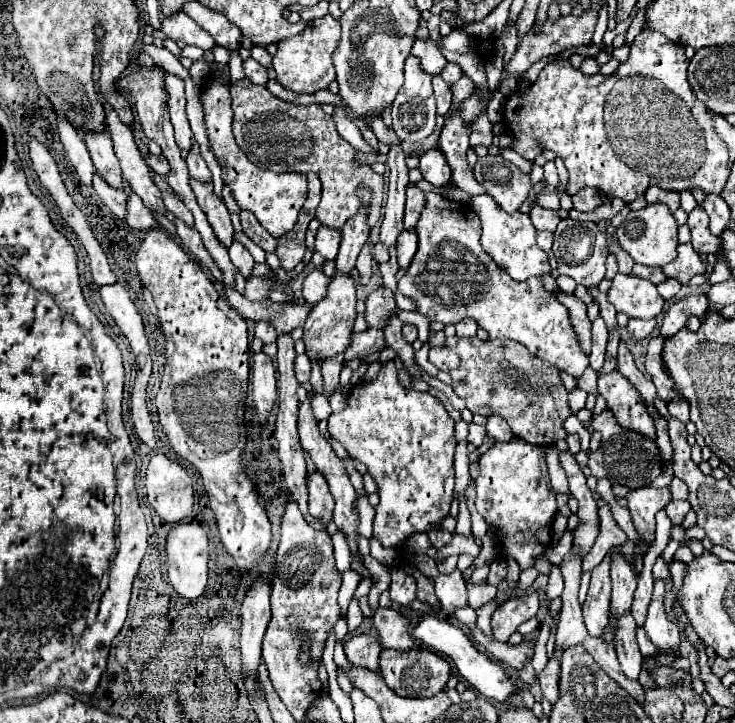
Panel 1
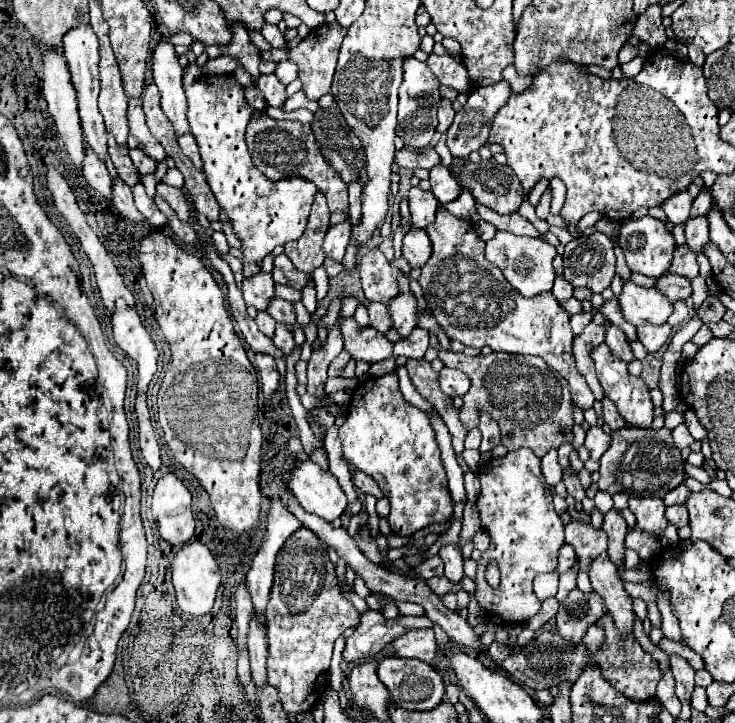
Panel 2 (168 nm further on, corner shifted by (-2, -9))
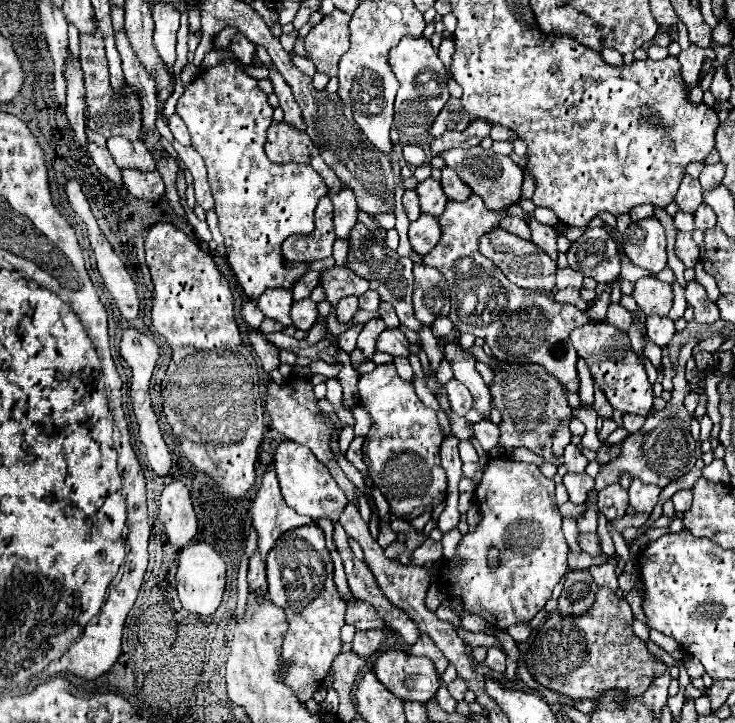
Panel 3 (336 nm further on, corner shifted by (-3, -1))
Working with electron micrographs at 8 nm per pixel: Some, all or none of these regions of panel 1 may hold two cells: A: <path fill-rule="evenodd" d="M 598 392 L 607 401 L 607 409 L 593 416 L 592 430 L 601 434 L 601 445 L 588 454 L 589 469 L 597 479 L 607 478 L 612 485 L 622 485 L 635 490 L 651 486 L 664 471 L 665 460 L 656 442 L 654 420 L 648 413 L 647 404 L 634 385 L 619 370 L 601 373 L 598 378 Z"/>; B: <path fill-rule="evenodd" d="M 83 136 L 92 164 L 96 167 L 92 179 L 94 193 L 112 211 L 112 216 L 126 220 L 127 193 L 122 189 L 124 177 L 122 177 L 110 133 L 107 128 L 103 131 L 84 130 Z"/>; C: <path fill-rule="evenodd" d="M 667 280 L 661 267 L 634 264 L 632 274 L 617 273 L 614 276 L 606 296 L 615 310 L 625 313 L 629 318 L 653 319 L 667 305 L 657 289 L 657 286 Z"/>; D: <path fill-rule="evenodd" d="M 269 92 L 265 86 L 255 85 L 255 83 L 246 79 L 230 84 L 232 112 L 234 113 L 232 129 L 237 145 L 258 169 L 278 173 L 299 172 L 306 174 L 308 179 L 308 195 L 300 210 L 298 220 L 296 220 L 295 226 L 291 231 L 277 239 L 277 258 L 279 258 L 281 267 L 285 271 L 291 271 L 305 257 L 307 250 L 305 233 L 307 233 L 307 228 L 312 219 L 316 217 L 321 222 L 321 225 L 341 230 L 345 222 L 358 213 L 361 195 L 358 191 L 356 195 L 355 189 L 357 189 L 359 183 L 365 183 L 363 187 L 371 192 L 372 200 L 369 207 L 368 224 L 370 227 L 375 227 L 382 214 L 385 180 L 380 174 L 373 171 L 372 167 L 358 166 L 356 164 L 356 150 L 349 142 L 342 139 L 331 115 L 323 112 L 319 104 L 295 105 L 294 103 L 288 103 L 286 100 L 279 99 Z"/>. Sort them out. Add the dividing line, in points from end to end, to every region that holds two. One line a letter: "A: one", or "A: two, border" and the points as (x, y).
A: two, border (607, 408), (624, 427), (655, 440)
B: two, border (95, 172), (112, 186), (121, 188)
C: two, border (631, 274), (645, 278), (656, 286)
D: two, border (306, 174), (309, 171), (313, 171), (321, 184), (321, 196), (315, 210), (316, 216)

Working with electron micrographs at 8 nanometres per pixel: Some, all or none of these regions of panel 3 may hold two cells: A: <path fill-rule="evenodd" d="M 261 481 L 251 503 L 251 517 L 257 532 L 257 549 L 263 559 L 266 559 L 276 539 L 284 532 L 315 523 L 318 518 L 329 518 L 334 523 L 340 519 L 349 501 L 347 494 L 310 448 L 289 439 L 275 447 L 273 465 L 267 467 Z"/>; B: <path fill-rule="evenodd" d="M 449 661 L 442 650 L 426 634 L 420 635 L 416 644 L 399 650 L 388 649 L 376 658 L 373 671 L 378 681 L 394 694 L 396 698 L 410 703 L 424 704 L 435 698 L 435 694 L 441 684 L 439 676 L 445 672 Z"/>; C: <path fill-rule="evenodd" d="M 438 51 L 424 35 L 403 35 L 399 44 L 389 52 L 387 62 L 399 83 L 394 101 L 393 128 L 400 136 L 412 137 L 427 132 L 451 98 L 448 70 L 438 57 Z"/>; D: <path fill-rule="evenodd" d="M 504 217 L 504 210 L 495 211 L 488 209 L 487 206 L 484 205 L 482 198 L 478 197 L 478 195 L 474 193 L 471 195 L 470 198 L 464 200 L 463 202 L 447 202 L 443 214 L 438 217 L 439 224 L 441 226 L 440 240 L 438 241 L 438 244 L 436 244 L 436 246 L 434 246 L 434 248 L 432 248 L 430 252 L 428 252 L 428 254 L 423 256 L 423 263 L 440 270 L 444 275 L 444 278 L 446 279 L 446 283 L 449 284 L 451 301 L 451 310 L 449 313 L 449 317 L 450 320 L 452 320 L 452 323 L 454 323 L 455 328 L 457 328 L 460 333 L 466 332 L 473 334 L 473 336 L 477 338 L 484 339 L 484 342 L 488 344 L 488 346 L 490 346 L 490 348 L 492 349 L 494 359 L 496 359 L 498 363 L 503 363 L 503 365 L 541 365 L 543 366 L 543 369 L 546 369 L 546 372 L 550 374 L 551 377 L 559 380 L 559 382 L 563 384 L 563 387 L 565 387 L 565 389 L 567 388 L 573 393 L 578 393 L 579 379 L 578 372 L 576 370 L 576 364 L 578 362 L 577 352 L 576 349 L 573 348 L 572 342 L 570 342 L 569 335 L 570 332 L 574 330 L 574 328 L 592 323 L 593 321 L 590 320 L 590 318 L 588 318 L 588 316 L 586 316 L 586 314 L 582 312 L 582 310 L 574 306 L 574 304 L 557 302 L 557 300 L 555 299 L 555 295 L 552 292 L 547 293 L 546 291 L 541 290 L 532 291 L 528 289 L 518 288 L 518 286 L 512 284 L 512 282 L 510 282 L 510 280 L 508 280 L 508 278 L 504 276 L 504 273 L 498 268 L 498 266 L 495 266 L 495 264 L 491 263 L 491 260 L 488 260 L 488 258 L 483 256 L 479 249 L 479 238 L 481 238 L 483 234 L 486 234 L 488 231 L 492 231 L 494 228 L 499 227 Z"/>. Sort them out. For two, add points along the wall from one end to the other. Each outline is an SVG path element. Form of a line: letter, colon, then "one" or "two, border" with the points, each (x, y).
A: two, border (273, 465), (282, 499), (297, 513), (308, 516), (314, 521)
B: two, border (407, 649), (412, 655), (427, 657), (439, 675)
C: one
D: one

